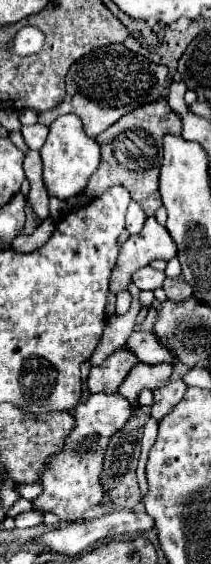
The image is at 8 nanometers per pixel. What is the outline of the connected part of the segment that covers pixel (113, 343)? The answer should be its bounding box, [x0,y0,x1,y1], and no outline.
[89,284,139,366]

